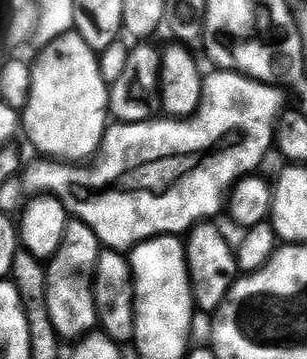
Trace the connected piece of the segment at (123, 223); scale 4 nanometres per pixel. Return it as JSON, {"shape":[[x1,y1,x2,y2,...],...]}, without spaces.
{"shape":[[219,69,213,70,213,75,210,74,204,80,204,99,200,103,199,110,196,111,196,114,193,117,189,117,183,121,174,119,171,117,157,117,152,120,150,123,117,123,113,122,111,126,109,126,108,130,104,132,104,144,100,147,98,152,98,158,96,162,100,164,100,167,94,164,91,164,92,168,94,168,94,181,96,181,96,185,102,185,102,183,108,183,108,181,112,181,114,177,118,177,122,171,126,171,126,169,130,169,130,167,134,167,134,165,138,165,138,163,144,163,144,161,152,161,152,159,160,159,160,157,166,157,166,155,172,155,172,153,186,153,186,151,198,151,198,149,202,149,202,147,208,147,210,143,214,143,220,135,224,135,228,129,240,129,244,135,250,135,242,145,238,145,238,149,234,149,234,151,230,151,230,153,226,153,226,155,222,155,220,159,214,159,214,161,210,161,202,171,198,171,196,175,192,175,192,177,188,177,178,189,174,189,170,195,166,195,166,197,162,197,162,199,152,199,152,197,146,197,146,195,136,195,136,197,126,197,126,195,114,195,114,197,94,197,94,193,92,191,86,191,82,185,78,185,78,171,80,169,79,166,69,165,66,163,62,163,59,161,40,161,44,163,36,163,32,168,25,170,22,175,22,180,24,182,24,190,25,192,31,193,33,196,38,195,52,195,58,201,62,201,62,205,68,211,69,216,75,217,77,219,81,219,86,225,90,225,90,229,94,229,94,233,99,237,101,244,105,248,118,251,121,253,131,252,133,247,136,247,142,241,146,241,147,239,153,239,154,237,158,237,159,235,179,235,183,236,185,233,191,232,193,227,199,227,200,224,206,223,212,220,215,220,217,217,216,214,219,211,223,212,225,210,228,196,231,195,233,187,236,186,237,183,240,182,241,179,244,179,247,175,251,175,253,173,259,172,261,170,260,166,264,163,264,158,268,155,268,150,271,152,274,147,274,140,276,137,276,127,280,121,281,116,284,114,286,110,286,104,284,104,284,95,285,92,281,90,281,88,271,84,271,83,260,83,256,79,251,79,248,75,240,75,237,71,221,71]]}

